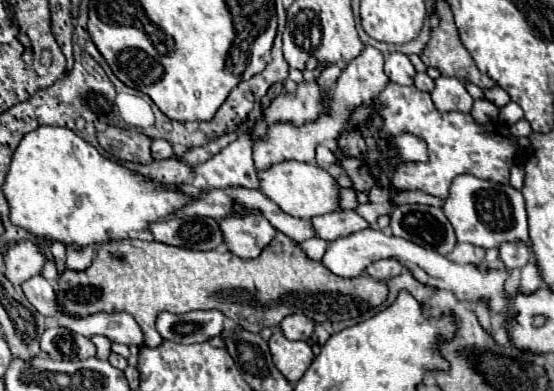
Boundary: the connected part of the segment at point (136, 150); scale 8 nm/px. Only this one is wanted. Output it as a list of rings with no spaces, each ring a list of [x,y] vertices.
[[[106,126],[96,132],[98,144],[118,162],[150,164],[154,158],[150,154],[152,140],[140,132],[122,130],[116,126]]]

